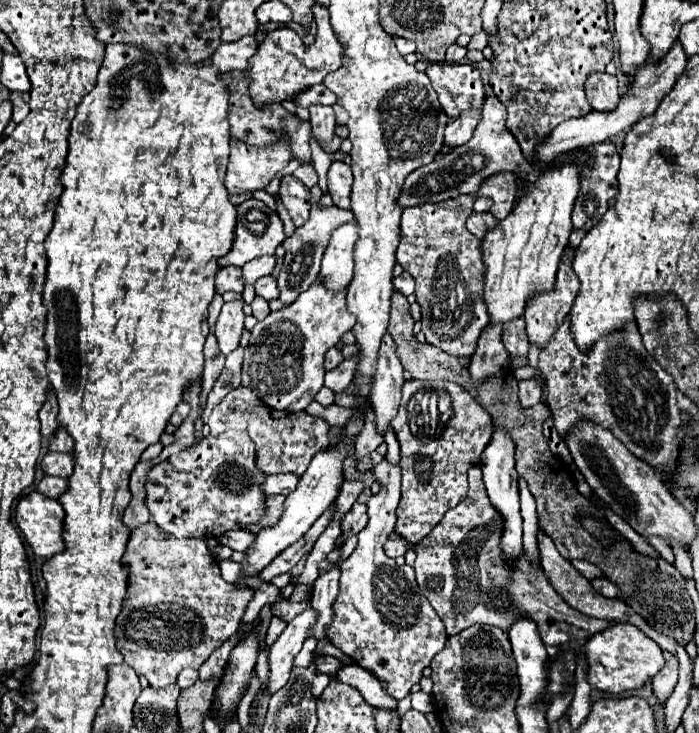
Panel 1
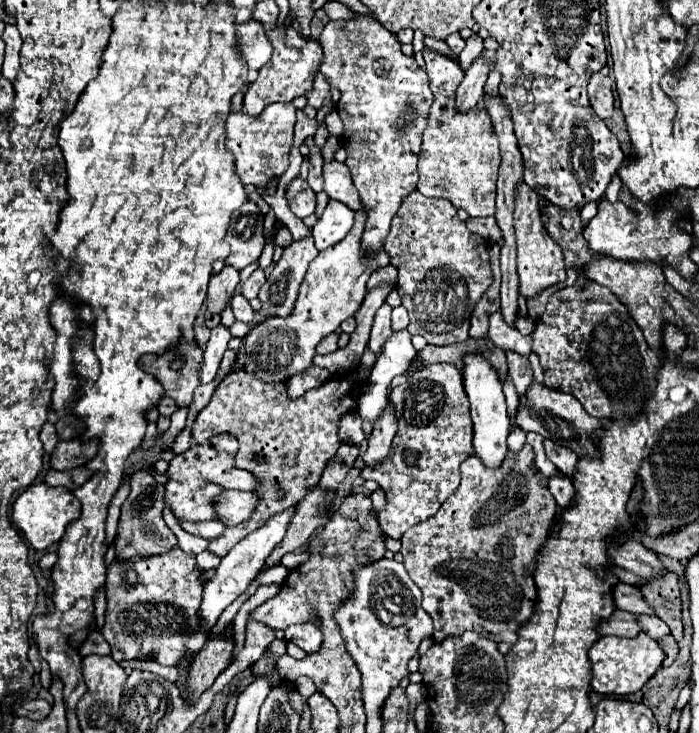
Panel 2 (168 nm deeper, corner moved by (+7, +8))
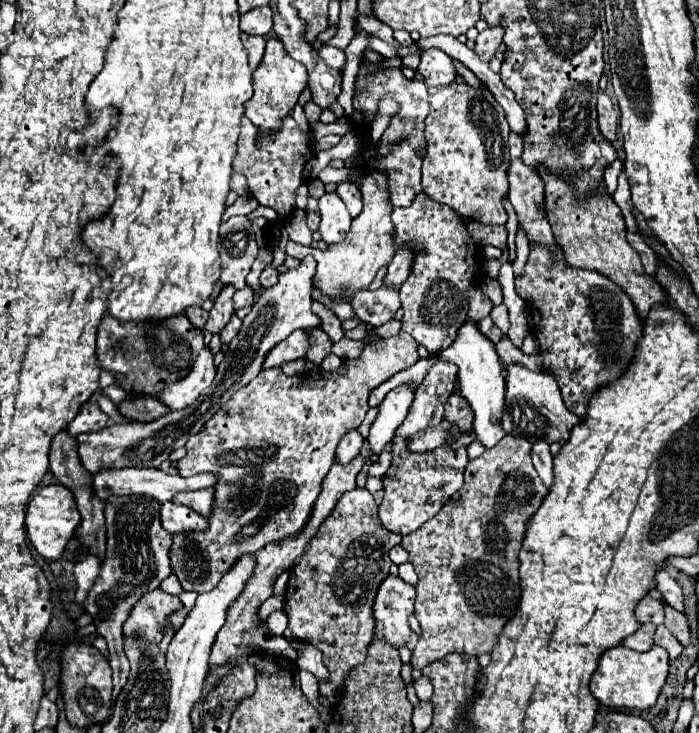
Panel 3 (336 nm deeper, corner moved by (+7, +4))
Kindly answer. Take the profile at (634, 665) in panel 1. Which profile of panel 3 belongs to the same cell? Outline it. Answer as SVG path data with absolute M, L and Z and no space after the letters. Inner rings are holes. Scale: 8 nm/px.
M625 645L607 649L591 679L593 697L611 709L651 709L657 703L661 687L669 675L669 657L665 649L653 647L647 653L637 653Z

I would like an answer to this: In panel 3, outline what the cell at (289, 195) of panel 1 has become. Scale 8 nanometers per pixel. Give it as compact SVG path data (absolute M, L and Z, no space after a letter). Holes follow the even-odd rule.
M309 199L309 205L307 205L307 225L311 231L319 229L319 209L315 199Z

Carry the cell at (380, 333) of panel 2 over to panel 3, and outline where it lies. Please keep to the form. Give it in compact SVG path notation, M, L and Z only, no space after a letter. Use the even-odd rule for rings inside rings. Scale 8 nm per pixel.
M381 285L377 291L361 291L353 295L351 307L361 321L379 327L391 321L395 311L401 307L399 291L389 285Z

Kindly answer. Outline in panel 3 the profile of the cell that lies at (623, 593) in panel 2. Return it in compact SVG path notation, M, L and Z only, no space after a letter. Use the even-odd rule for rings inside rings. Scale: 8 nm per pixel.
M649 595L643 597L639 603L637 603L637 609L635 609L635 615L641 623L653 623L653 625L661 625L663 623L663 617L665 617L665 603L663 601L657 601L657 599L651 599Z

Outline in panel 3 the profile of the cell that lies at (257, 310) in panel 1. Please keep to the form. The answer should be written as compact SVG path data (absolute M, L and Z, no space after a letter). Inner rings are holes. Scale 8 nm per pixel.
M233 315L231 321L225 325L225 329L219 333L221 343L229 343L229 341L239 333L239 327L241 327L241 319L239 319L237 315Z

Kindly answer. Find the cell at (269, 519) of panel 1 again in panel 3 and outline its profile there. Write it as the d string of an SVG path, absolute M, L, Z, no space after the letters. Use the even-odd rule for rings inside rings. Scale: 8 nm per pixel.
M199 489L199 491L185 491L185 493L177 493L173 497L175 503L187 505L193 511L197 511L203 517L209 517L211 507L213 507L213 489Z

